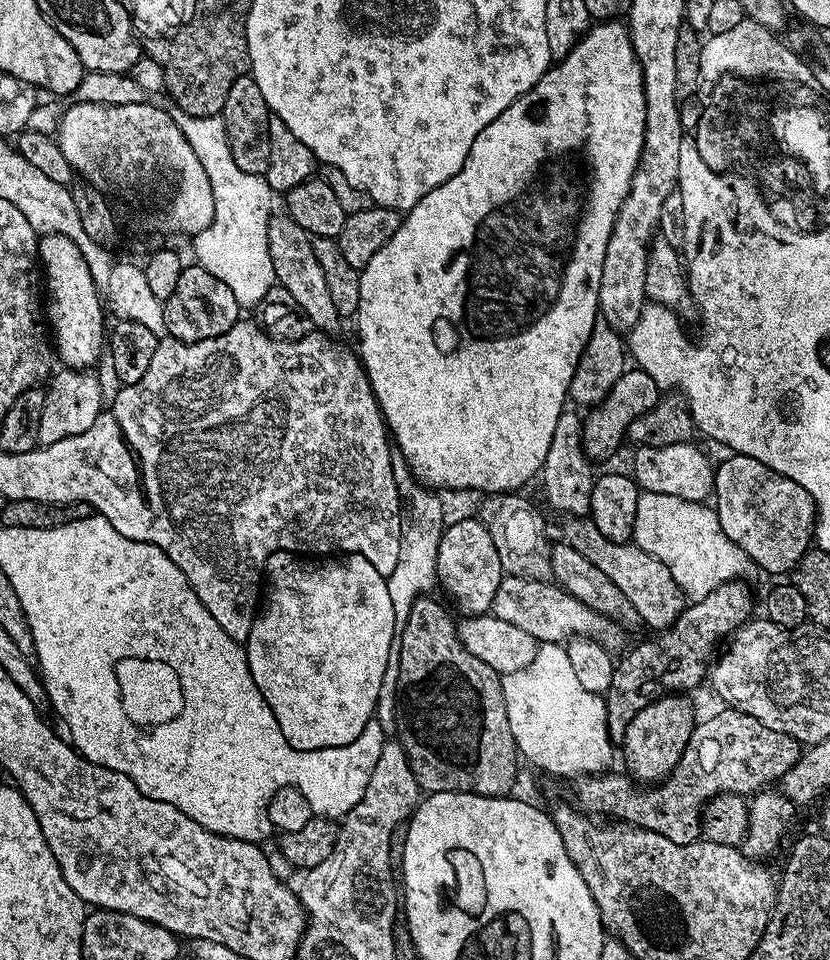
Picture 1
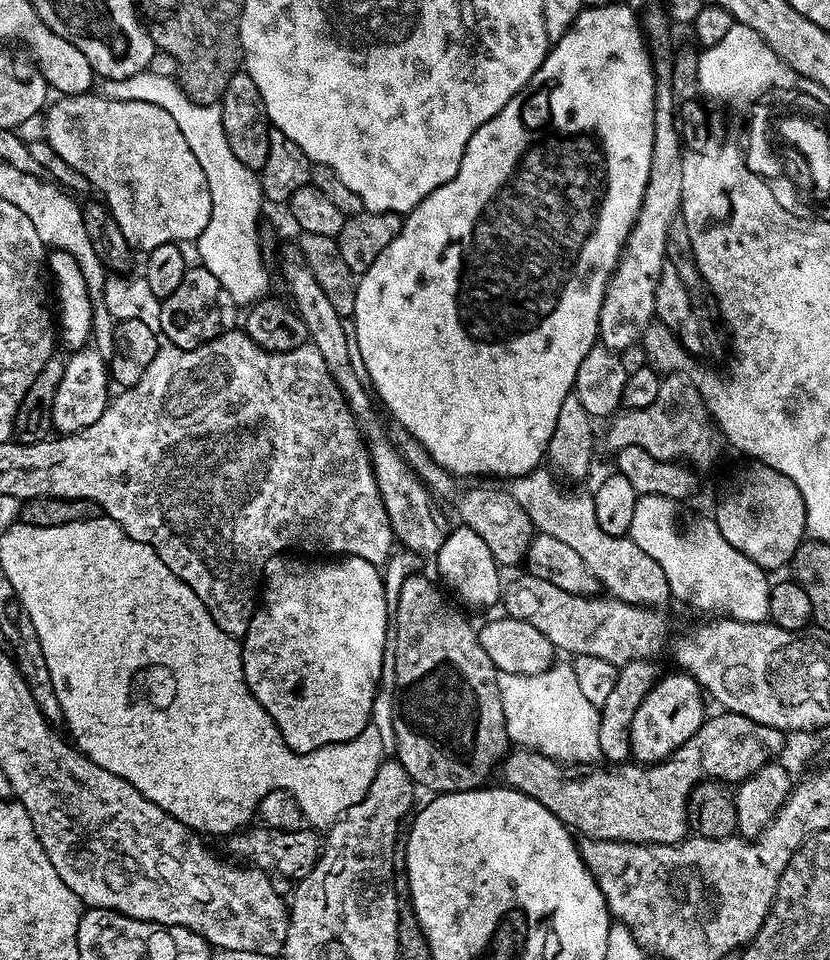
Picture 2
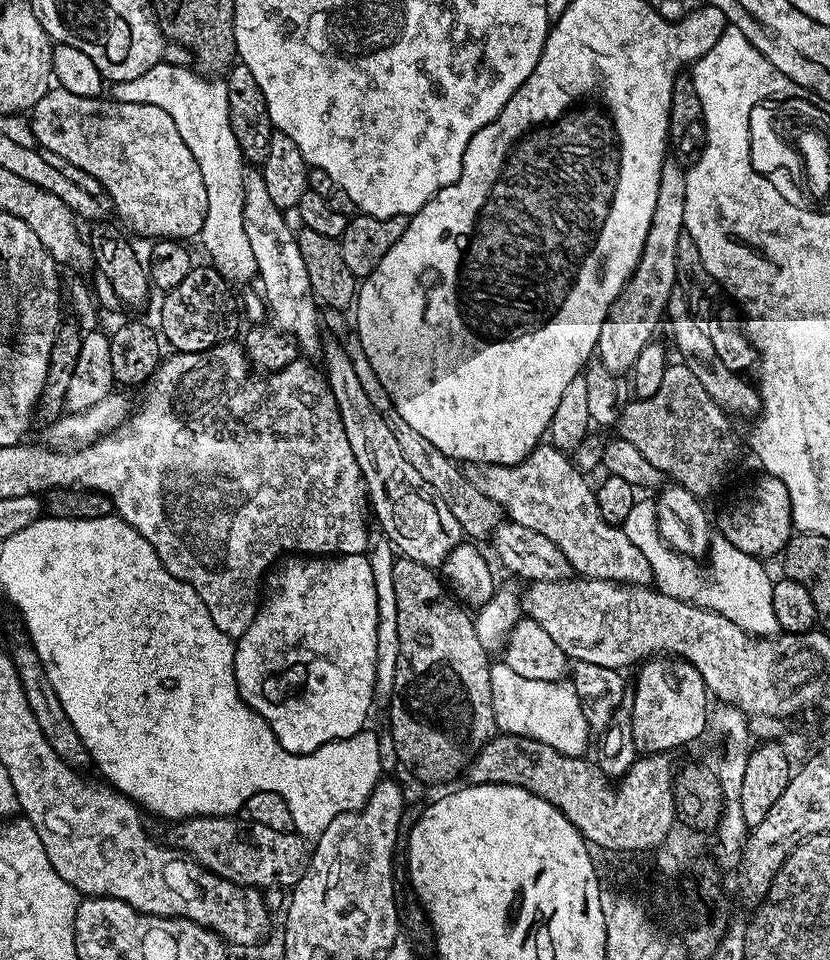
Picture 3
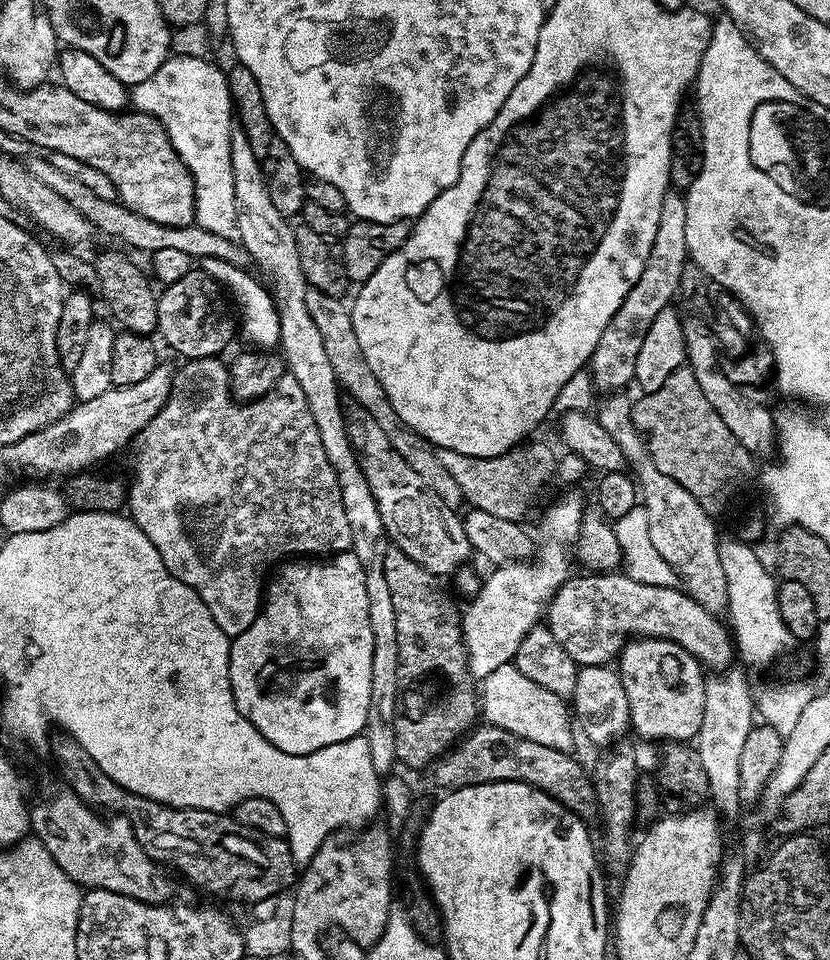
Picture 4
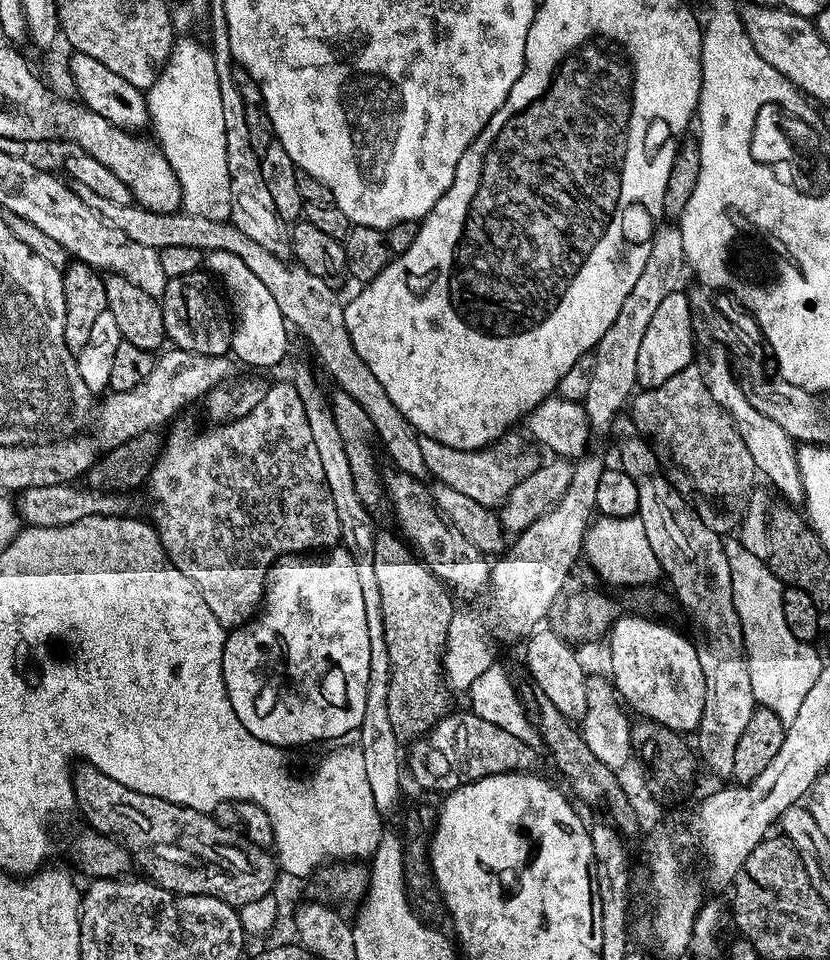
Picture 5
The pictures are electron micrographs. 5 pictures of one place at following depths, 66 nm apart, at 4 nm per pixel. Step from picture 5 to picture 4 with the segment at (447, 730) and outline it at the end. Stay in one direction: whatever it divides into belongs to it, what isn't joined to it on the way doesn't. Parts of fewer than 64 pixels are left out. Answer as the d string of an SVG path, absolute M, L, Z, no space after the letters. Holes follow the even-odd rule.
M484 722L479 726L473 727L471 731L467 734L460 737L458 743L449 748L447 752L444 753L443 756L440 757L439 760L435 761L431 765L430 773L432 772L432 776L437 780L438 783L441 784L441 789L451 790L453 788L465 788L466 786L478 786L479 784L493 784L494 782L522 782L523 784L529 784L531 788L537 788L538 790L542 790L547 794L550 798L554 798L558 801L563 808L569 808L571 812L575 812L577 816L584 818L587 817L587 812L597 807L596 803L596 790L594 787L594 780L591 775L588 776L584 773L584 768L579 764L576 760L571 760L571 755L568 752L563 752L562 750L554 750L550 746L542 746L542 742L530 742L530 738L522 738L518 734L514 734L510 730L502 730L498 726L494 726L493 724Z

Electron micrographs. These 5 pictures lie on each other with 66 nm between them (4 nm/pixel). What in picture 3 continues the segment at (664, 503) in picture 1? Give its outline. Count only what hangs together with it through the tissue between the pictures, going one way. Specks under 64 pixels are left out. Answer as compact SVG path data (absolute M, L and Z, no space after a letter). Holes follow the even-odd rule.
M637 499L635 506L630 510L630 514L626 514L622 525L626 538L630 538L630 542L634 542L634 546L638 546L638 550L642 550L643 557L646 562L650 562L650 570L656 591L666 594L670 598L678 598L687 604L693 604L699 608L709 608L718 614L722 614L722 618L730 618L730 622L734 622L734 626L742 626L742 630L746 630L751 636L757 638L771 638L780 632L778 626L778 618L774 618L774 598L772 597L773 577L768 577L768 572L763 568L761 561L750 554L742 554L742 550L738 550L738 546L733 546L731 542L726 542L726 538L716 534L711 537L706 553L706 561L708 560L708 572L712 575L712 580L707 580L700 573L700 568L695 559L687 556L681 556L679 552L675 552L661 537L658 530L658 522L656 521L656 505L651 499Z

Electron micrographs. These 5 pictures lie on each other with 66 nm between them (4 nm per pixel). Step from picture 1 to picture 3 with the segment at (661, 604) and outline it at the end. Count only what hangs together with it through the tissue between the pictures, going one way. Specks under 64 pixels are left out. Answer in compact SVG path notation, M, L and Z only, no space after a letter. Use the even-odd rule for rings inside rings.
M550 442L537 444L536 449L522 462L502 466L501 464L464 464L464 476L474 489L480 490L492 499L509 521L520 523L545 538L550 538L568 559L577 577L590 580L609 580L615 584L639 584L648 586L653 583L650 562L642 555L642 550L626 538L623 527L606 522L598 510L598 502L593 485L588 485L585 473L576 468L569 453L562 452Z

